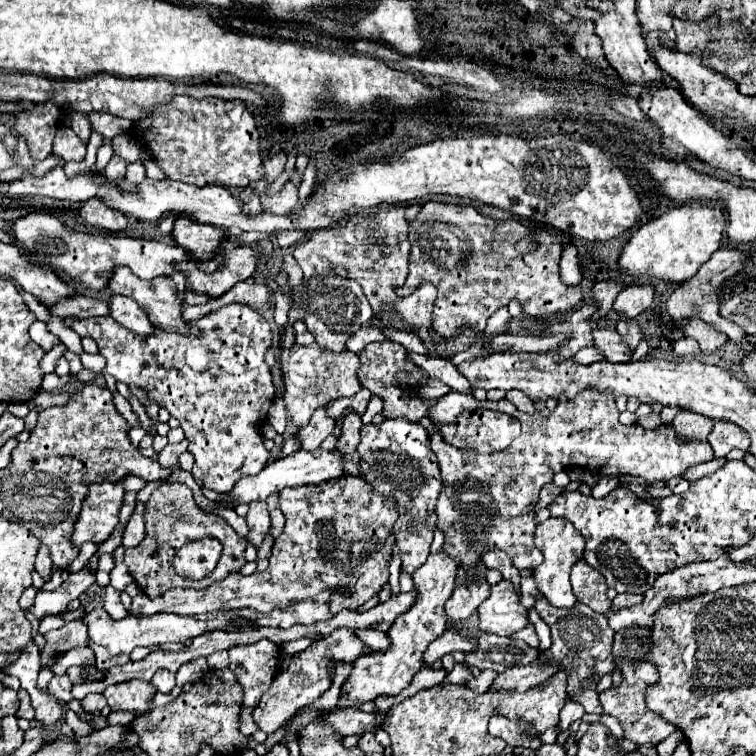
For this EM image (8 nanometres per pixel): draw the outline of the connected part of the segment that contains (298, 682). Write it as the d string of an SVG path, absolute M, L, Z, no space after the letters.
M337 629L327 639L313 641L305 651L295 655L295 659L291 661L287 671L279 673L273 679L273 685L261 697L259 705L253 709L253 719L255 719L257 727L265 729L265 733L269 733L269 735L275 733L283 723L287 723L291 719L291 715L295 711L313 703L315 699L319 699L329 689L329 685L331 685L331 679L329 679L329 673L327 673L329 661L355 661L359 655L365 655L365 653L371 653L371 649L365 647L357 639L357 635L349 629Z

